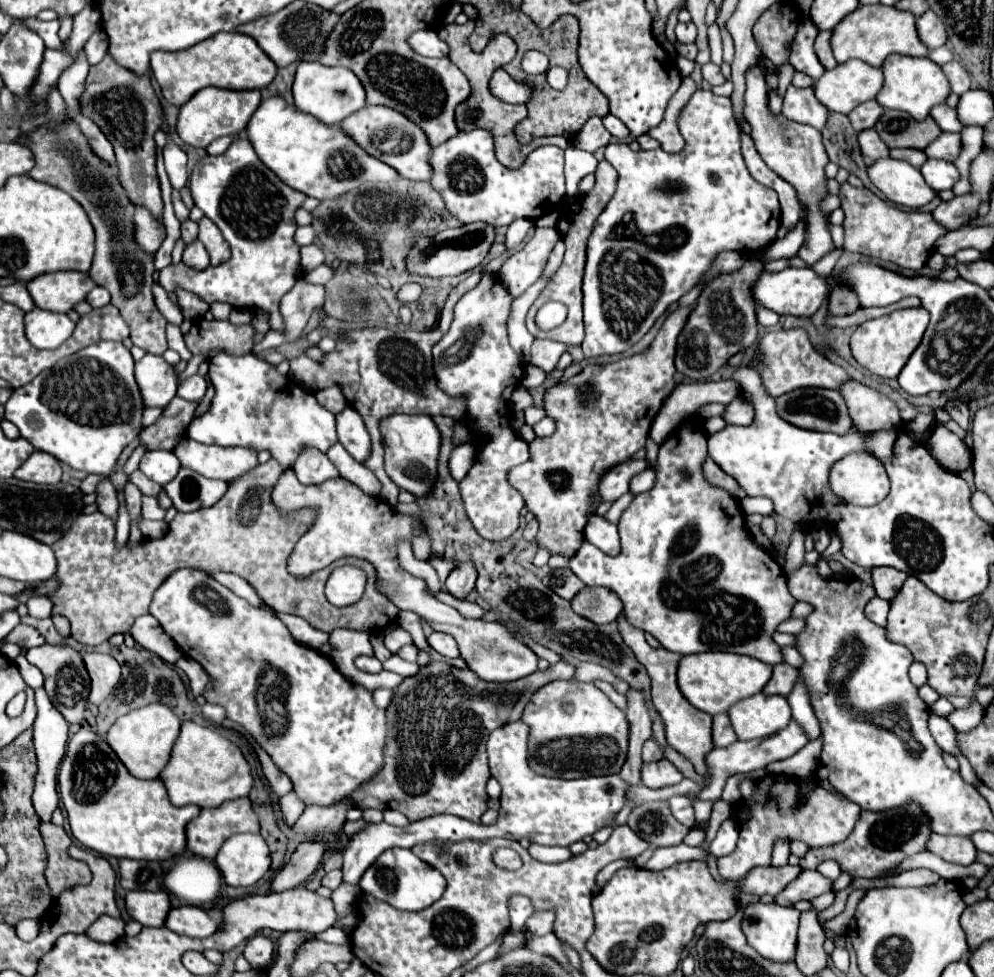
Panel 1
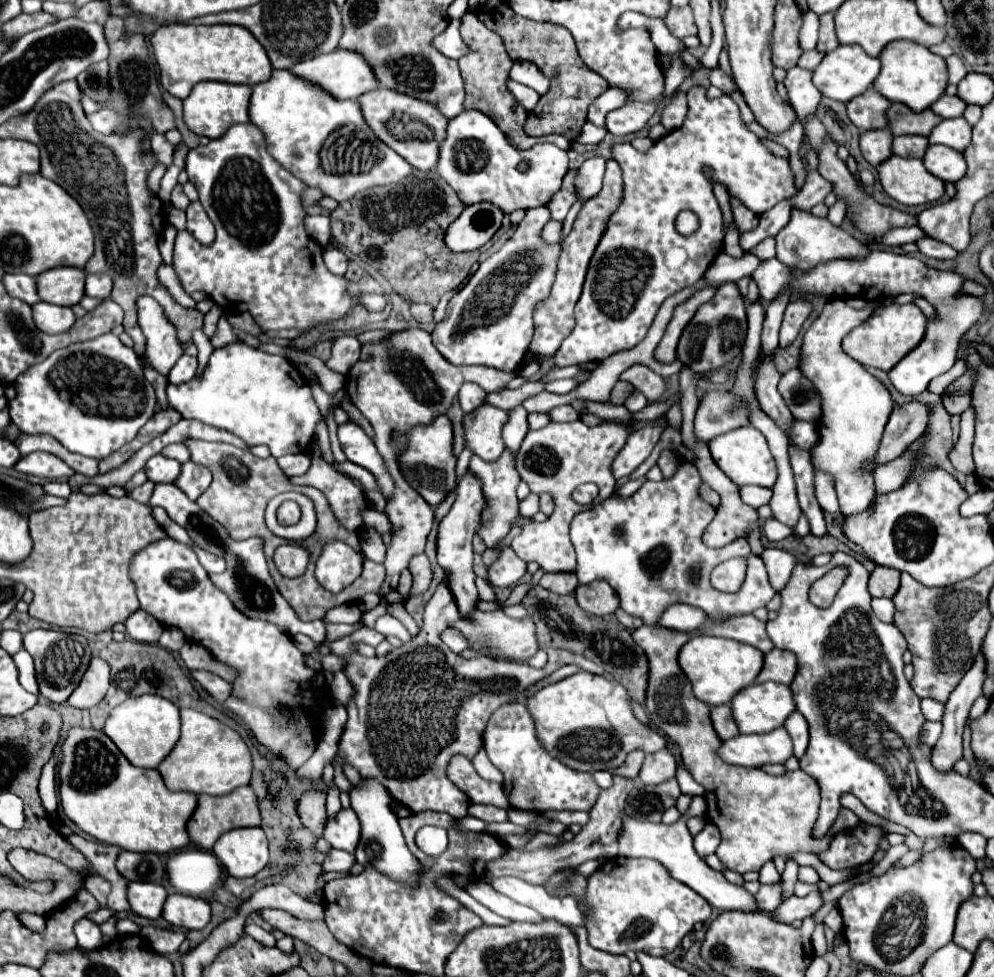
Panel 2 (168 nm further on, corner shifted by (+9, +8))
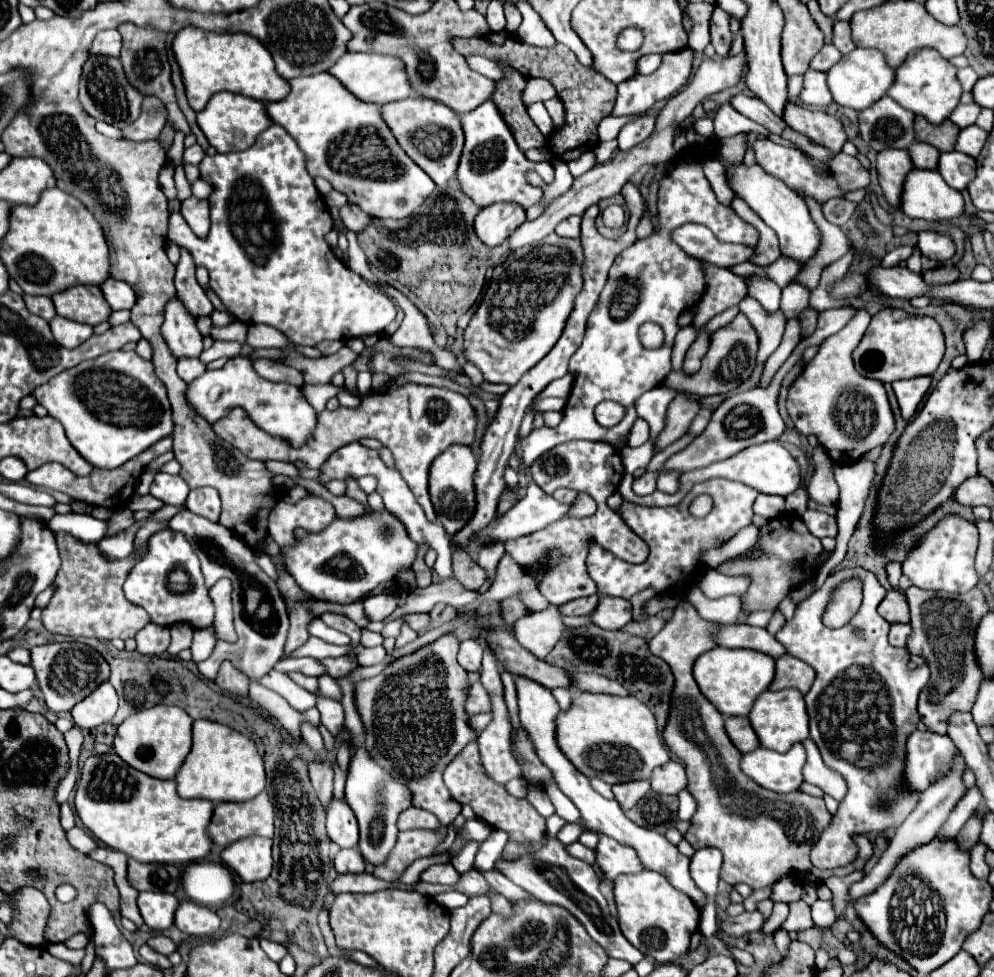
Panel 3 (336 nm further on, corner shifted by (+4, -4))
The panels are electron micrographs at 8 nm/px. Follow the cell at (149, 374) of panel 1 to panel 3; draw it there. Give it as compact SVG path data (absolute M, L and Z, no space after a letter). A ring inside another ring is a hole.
M174 297L166 305L164 323L160 327L162 337L172 353L172 357L198 357L202 353L202 335L196 331L196 317Z

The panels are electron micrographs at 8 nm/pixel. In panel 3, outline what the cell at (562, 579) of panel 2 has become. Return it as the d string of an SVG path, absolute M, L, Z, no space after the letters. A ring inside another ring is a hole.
M590 595L590 597L580 597L580 599L572 599L564 605L558 607L558 611L562 615L590 615L592 609L598 603L598 595Z

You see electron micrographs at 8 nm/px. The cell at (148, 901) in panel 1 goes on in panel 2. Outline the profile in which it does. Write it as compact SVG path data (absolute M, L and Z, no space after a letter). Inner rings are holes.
M129 883L129 903L131 911L145 919L159 919L167 891L159 883Z

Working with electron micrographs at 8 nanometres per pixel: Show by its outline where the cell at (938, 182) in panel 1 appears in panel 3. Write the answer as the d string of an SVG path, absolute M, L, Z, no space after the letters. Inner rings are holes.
M948 151L940 155L938 173L956 191L964 191L966 185L976 177L976 161L964 153Z

